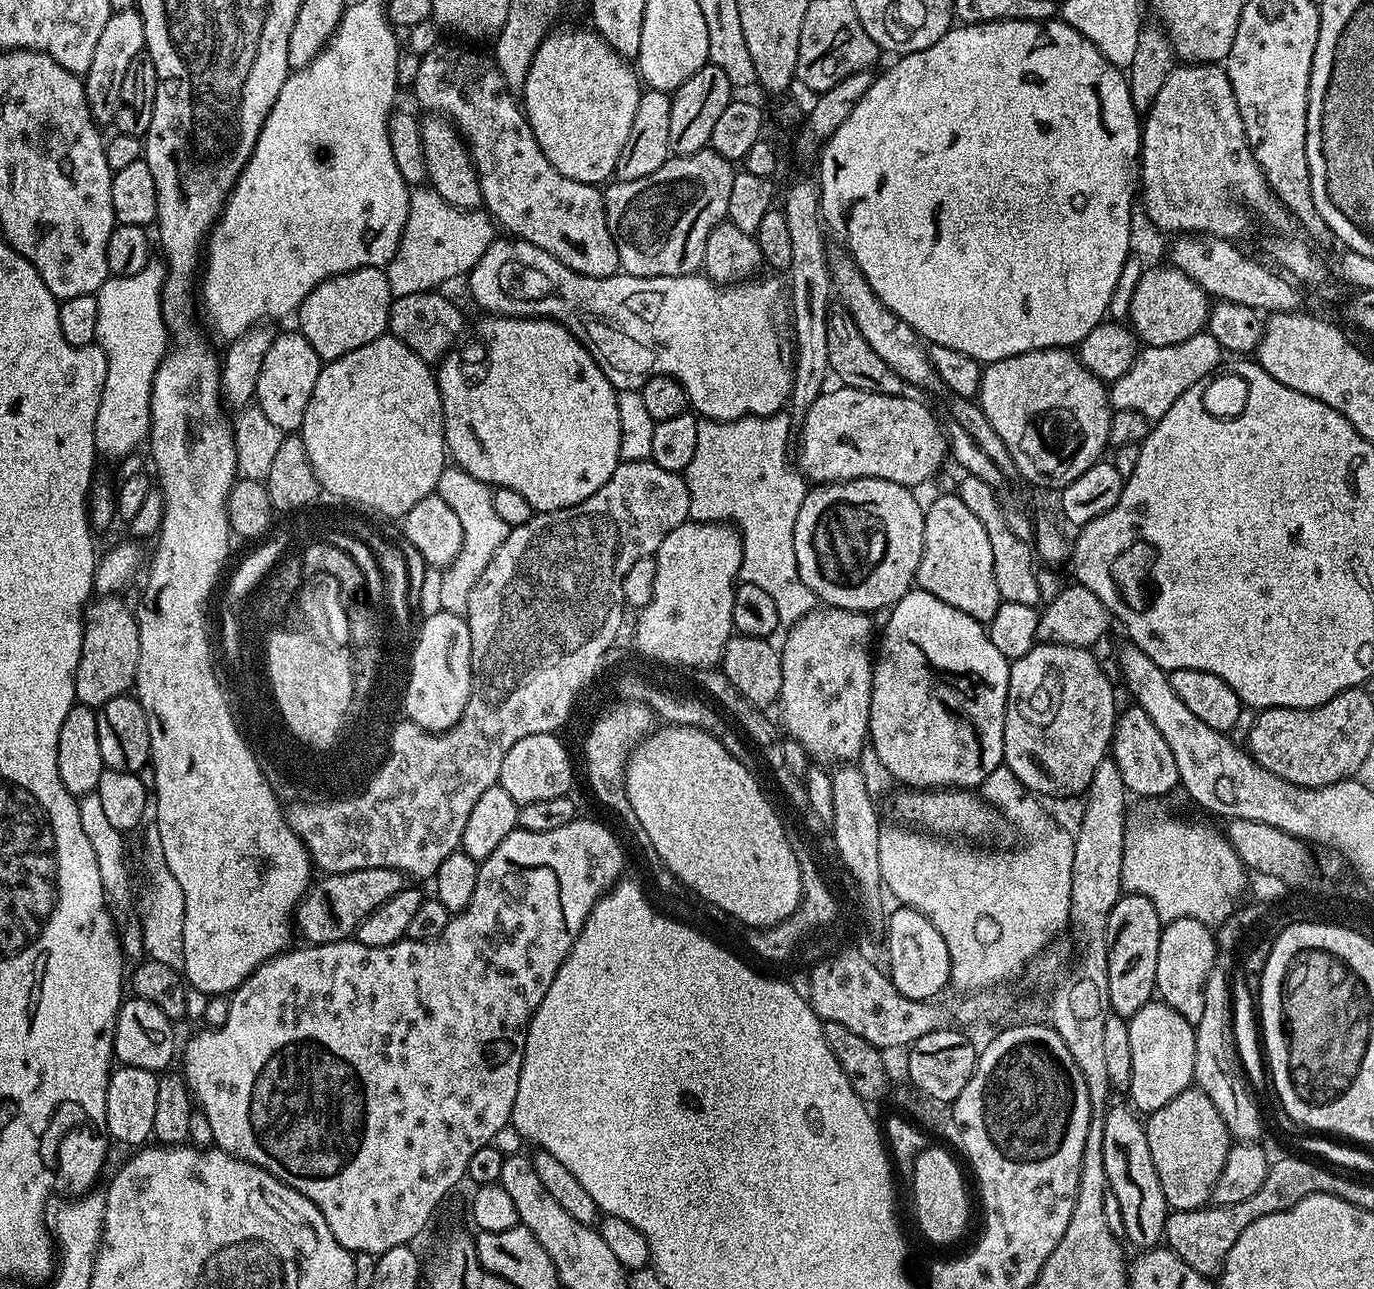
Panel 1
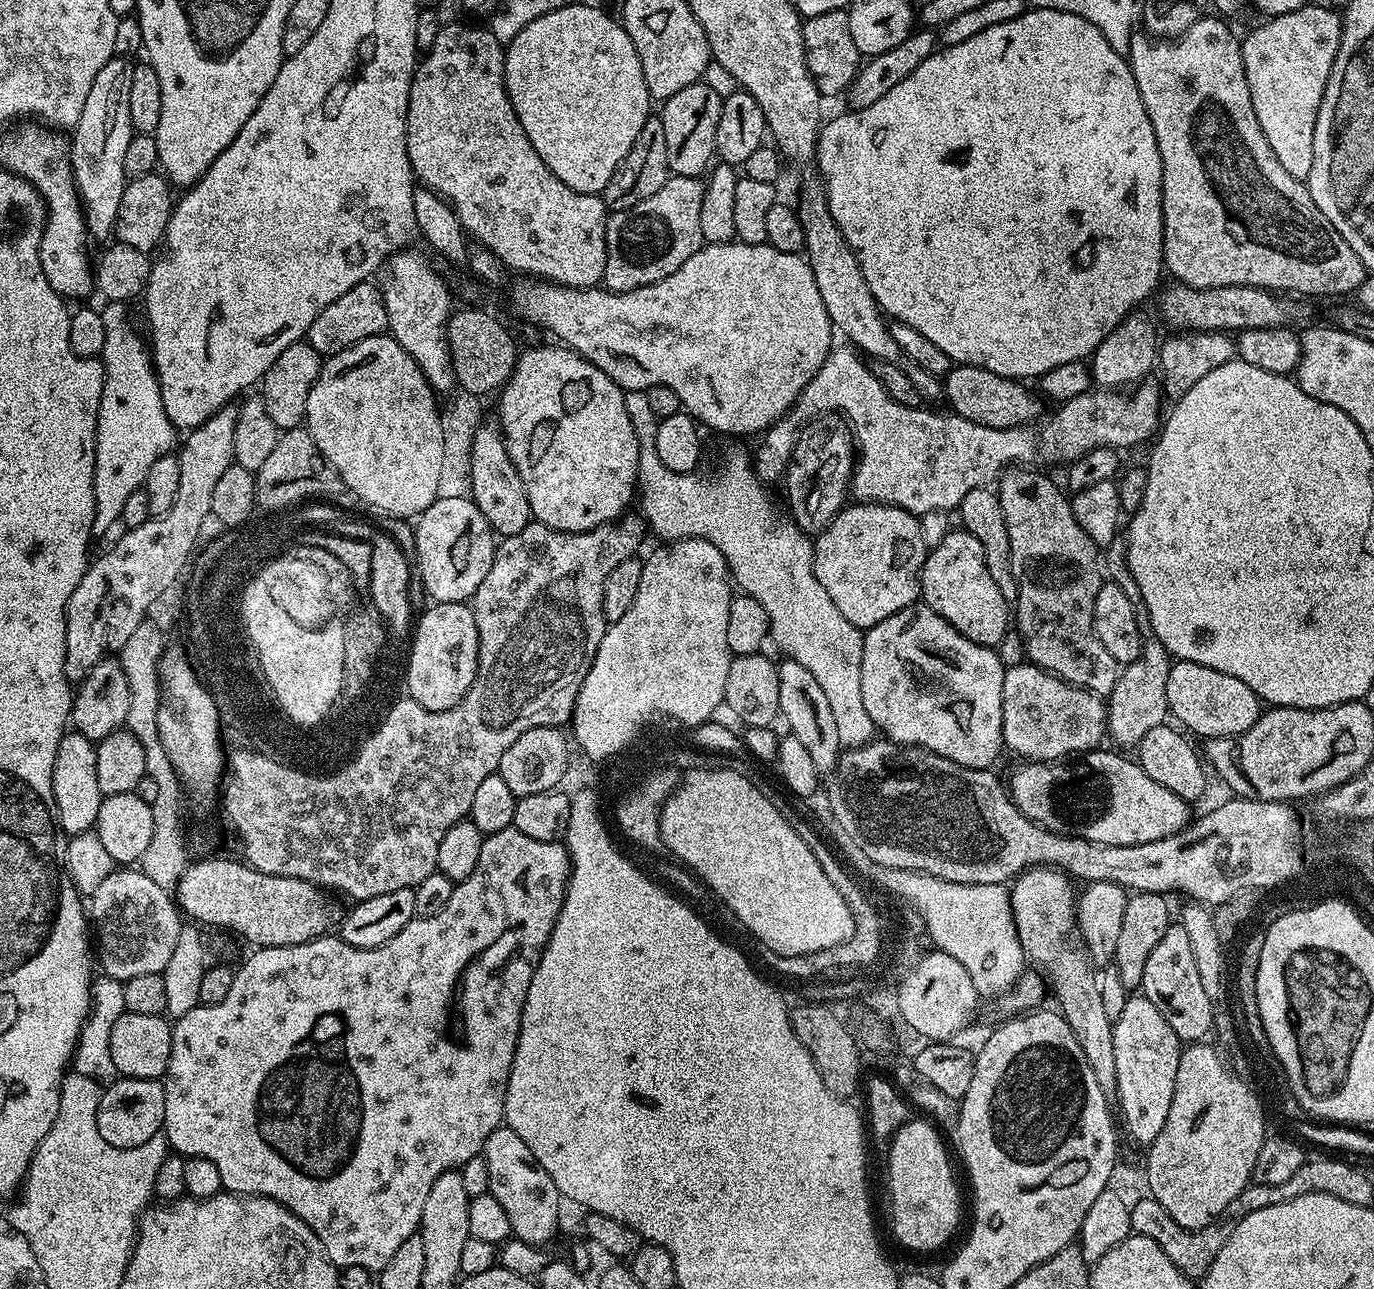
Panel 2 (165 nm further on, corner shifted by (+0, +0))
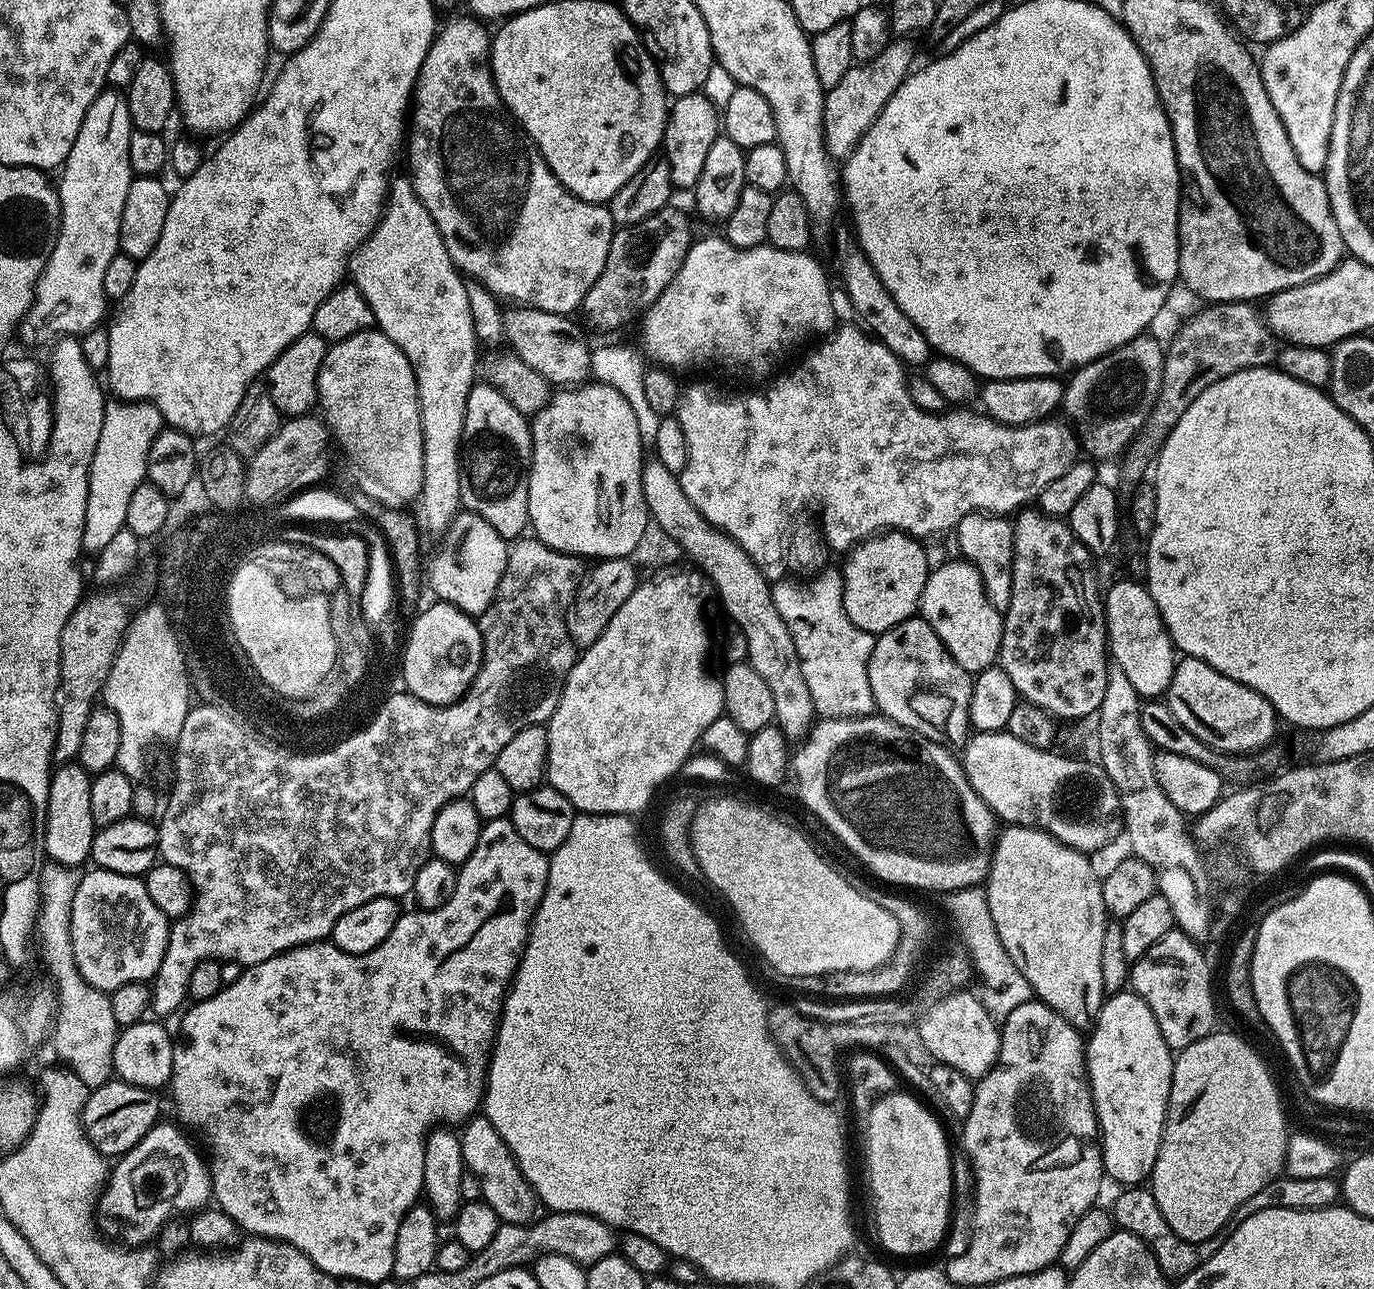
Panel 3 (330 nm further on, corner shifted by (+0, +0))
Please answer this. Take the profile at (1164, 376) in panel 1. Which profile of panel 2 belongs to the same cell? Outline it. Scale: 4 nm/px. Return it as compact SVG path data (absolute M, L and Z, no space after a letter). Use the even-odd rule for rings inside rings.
M851 346L843 347L833 347L822 370L818 370L818 374L814 374L812 381L802 390L795 408L759 437L760 445L756 448L756 456L754 455L754 467L761 480L771 482L785 475L797 435L805 422L821 414L828 414L828 411L841 412L852 433L856 455L852 469L851 495L856 495L853 497L865 504L893 504L917 518L924 518L927 512L944 512L947 508L959 509L962 498L966 498L970 490L991 485L1009 466L1067 466L1095 448L1132 448L1135 444L1142 443L1148 435L1151 437L1162 424L1161 385L1156 382L1141 382L1135 385L1133 392L1136 393L1133 396L1124 396L1128 394L1120 390L1089 390L1078 394L1078 398L1070 398L1065 404L1059 405L1055 409L1057 412L1049 420L1041 419L1040 429L1036 429L1036 426L982 426L947 411L927 412L927 407L924 406L911 408L894 402L894 398L886 394L882 382L874 378L865 357Z

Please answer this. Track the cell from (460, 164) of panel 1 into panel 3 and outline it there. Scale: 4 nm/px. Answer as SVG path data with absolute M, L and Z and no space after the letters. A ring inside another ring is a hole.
M518 306L508 310L504 315L505 341L512 348L511 351L526 362L532 370L546 377L548 382L554 386L569 388L585 383L591 375L591 349L580 336L577 326L571 321L572 318L563 313L538 311L536 308L525 308Z

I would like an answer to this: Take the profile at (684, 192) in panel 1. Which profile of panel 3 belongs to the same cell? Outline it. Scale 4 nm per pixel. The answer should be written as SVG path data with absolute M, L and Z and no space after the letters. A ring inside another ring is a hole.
M669 206L661 212L655 212L641 224L620 226L613 231L610 254L606 254L606 266L602 270L598 282L594 282L594 286L590 286L582 305L584 320L590 327L597 328L600 332L608 332L611 328L620 328L623 324L630 323L636 315L637 319L641 314L647 312L648 307L660 297L662 290L666 290L666 286L670 286L674 274L678 274L678 270L684 265L688 249L694 243L694 235L692 236L687 218L682 213L675 212L674 208Z

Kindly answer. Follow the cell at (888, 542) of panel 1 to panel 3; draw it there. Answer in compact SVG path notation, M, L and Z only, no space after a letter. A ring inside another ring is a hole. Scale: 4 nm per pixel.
M889 530L855 545L847 553L848 561L842 564L844 609L850 622L854 622L854 626L873 634L879 634L913 619L919 613L922 590L926 586L926 578L930 571L928 556L920 544L923 543L917 537L908 535L907 532Z

